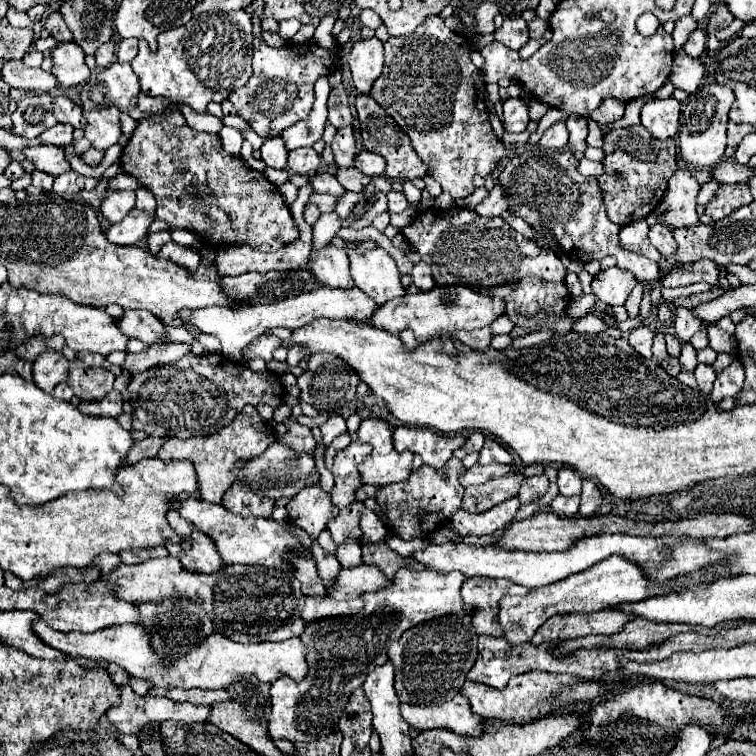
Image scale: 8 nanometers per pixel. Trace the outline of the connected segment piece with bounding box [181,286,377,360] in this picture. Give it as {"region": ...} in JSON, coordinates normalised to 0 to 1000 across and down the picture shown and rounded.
{"region":[[[414,381],[409,386],[401,386],[396,392],[388,394],[377,394],[372,399],[361,399],[361,402],[319,402],[313,407],[303,407],[303,405],[276,405],[276,407],[263,407],[261,413],[239,413],[239,423],[245,423],[245,429],[263,434],[263,439],[269,442],[279,442],[284,447],[290,447],[292,458],[295,458],[295,468],[306,476],[319,476],[319,463],[332,455],[340,444],[345,444],[351,437],[358,434],[401,434],[403,429],[409,429],[411,423],[419,421],[470,421],[478,426],[485,426],[491,421],[491,415],[496,413],[499,402],[480,389],[475,381],[456,381],[456,384],[440,384],[440,381]]]}

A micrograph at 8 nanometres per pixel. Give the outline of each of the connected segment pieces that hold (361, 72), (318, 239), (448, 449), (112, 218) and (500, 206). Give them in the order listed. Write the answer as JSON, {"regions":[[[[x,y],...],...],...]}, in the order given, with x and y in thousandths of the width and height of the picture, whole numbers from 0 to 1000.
{"regions":[[[[501,50],[475,53],[462,69],[462,90],[467,98],[467,111],[472,122],[488,124],[493,108],[507,93],[507,56]]],[[[443,280],[425,283],[422,291],[414,296],[414,331],[419,333],[419,328],[435,325],[448,304],[451,304],[451,288]]],[[[549,563],[520,566],[522,595],[525,598],[544,595],[573,619],[583,619],[599,603],[599,598],[612,590],[612,585],[615,577],[591,577],[573,571],[567,566],[549,566]]],[[[176,251],[144,254],[134,270],[134,280],[144,296],[160,294],[173,275],[179,275],[179,254]]],[[[655,243],[655,249],[652,249],[649,257],[647,257],[647,262],[642,262],[642,265],[628,275],[628,280],[631,280],[634,286],[644,286],[644,288],[665,286],[671,278],[673,278],[673,265],[668,265],[668,254],[663,254],[663,243]]]]}

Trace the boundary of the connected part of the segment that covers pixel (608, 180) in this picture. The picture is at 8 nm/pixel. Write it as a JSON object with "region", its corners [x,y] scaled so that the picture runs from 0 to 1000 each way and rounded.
{"region":[[[848,164],[832,169],[811,169],[798,183],[798,230],[792,233],[792,249],[808,294],[827,299],[837,291],[848,291],[869,278],[882,238],[896,225],[896,193],[893,185],[869,185],[858,180]]]}

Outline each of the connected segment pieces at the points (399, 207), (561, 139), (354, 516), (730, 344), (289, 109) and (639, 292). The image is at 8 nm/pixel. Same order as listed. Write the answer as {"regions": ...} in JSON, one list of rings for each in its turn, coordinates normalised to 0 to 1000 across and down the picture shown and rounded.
{"regions":[[[[515,251],[512,262],[515,262],[515,280],[525,280],[528,283],[528,280],[533,280],[541,272],[541,267],[538,267],[538,262],[536,262],[533,254]]],[[[737,161],[718,175],[718,180],[713,185],[713,193],[724,201],[745,198],[750,193],[750,183],[753,183],[753,177],[750,177],[750,169],[747,169],[747,161]]],[[[467,664],[459,672],[451,672],[440,688],[435,688],[433,701],[438,704],[443,720],[451,720],[462,712],[478,712],[478,698],[475,698],[478,675],[480,664]]],[[[940,429],[935,434],[935,444],[938,444],[938,458],[946,466],[967,466],[967,468],[975,468],[975,455],[972,455],[970,442],[962,442],[962,439],[951,437],[946,429]]],[[[335,53],[335,101],[321,116],[306,122],[303,132],[343,180],[372,180],[377,169],[409,153],[417,130],[414,111],[422,101],[438,95],[448,71],[451,66],[446,61],[430,66],[414,53],[403,58],[380,58],[374,63],[358,63],[348,53]]],[[[843,374],[827,401],[827,406],[831,411],[833,421],[840,421],[844,418],[849,392],[851,392],[851,378],[848,374]]]]}

